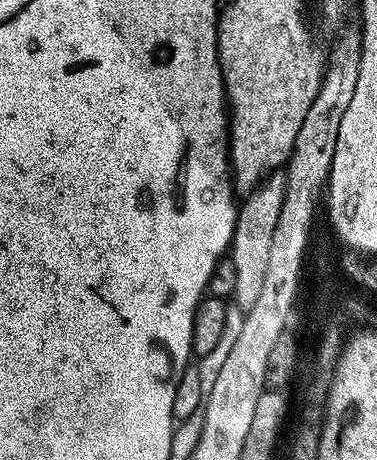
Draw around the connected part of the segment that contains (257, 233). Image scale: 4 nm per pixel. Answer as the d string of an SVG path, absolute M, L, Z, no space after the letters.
M272 172L264 181L247 195L245 202L239 203L236 211L236 223L234 224L234 236L230 247L230 259L232 258L232 290L236 293L234 302L243 308L254 304L258 295L262 292L262 280L266 276L266 260L270 258L270 243L274 240L274 228L278 226L278 212L282 212L282 200L284 199L284 174Z

